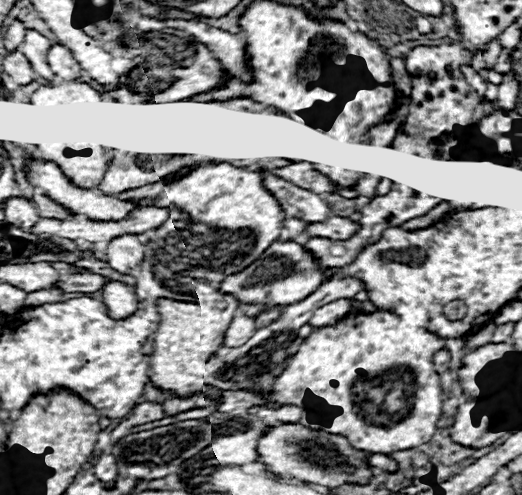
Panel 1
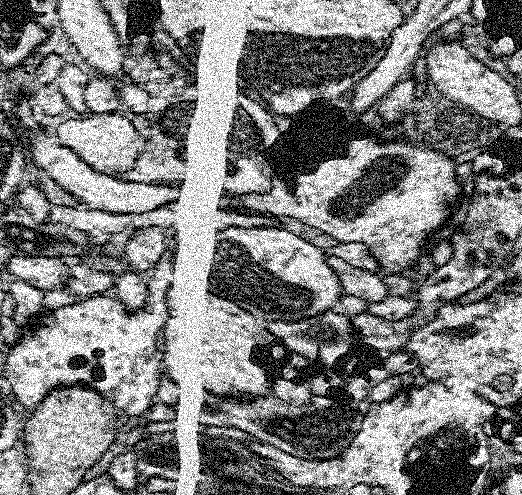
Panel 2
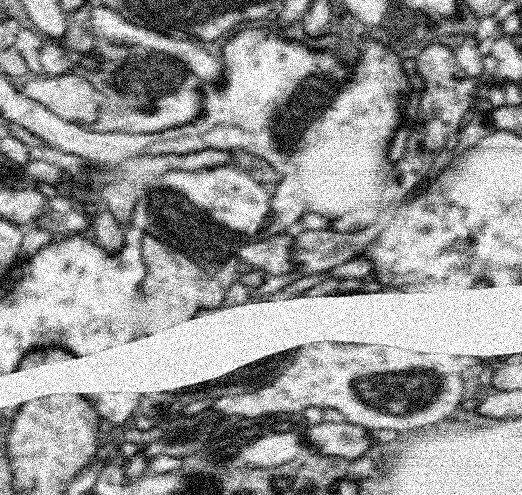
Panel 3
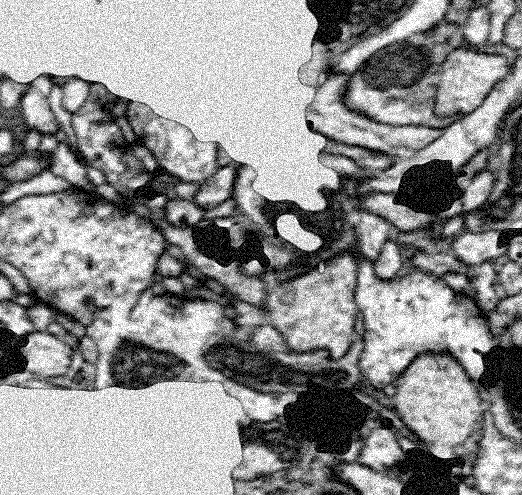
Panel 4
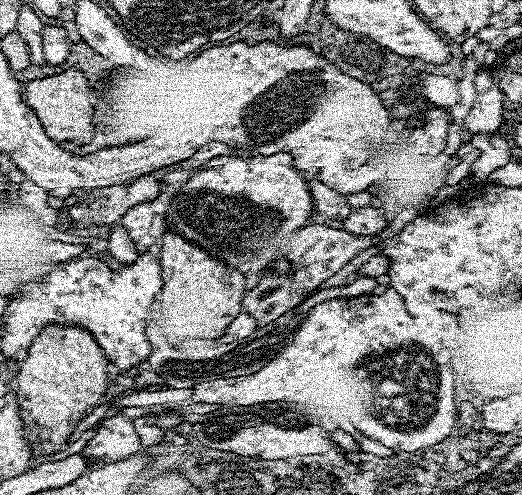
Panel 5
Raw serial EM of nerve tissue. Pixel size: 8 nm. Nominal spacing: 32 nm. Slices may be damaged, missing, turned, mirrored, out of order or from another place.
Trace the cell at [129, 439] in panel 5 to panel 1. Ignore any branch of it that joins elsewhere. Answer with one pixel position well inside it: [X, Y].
[106, 467]

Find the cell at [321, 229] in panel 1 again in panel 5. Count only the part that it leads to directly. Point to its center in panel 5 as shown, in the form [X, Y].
[368, 221]

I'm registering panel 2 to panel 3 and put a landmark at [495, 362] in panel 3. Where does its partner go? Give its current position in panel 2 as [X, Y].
[515, 410]

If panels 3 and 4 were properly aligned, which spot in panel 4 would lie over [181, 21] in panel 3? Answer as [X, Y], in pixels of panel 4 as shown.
[371, 19]

